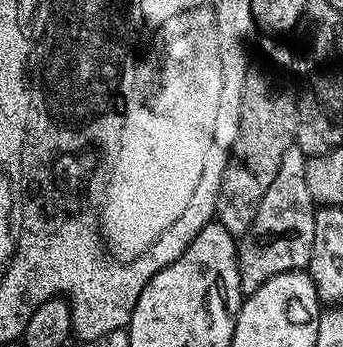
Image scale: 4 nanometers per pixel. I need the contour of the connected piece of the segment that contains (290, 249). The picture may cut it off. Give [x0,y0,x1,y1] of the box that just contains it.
[238,145,316,296]

